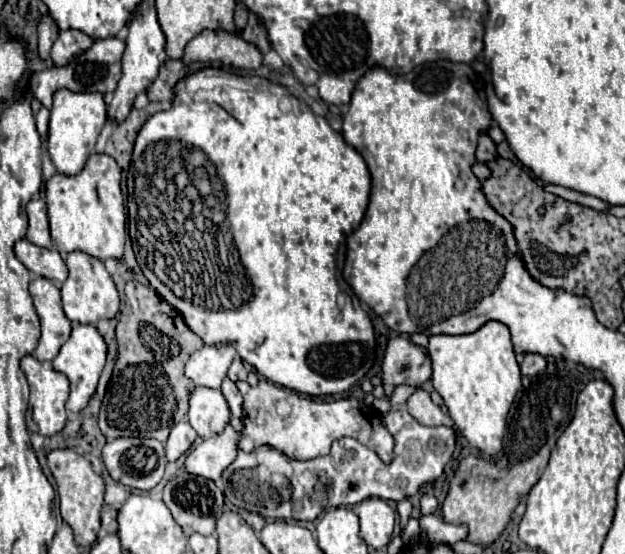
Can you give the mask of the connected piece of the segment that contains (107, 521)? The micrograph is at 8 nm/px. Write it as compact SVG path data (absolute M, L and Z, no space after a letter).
M106 508L102 512L102 528L104 528L104 532L116 532L118 530L116 516L118 516L118 510L114 510L114 508Z

